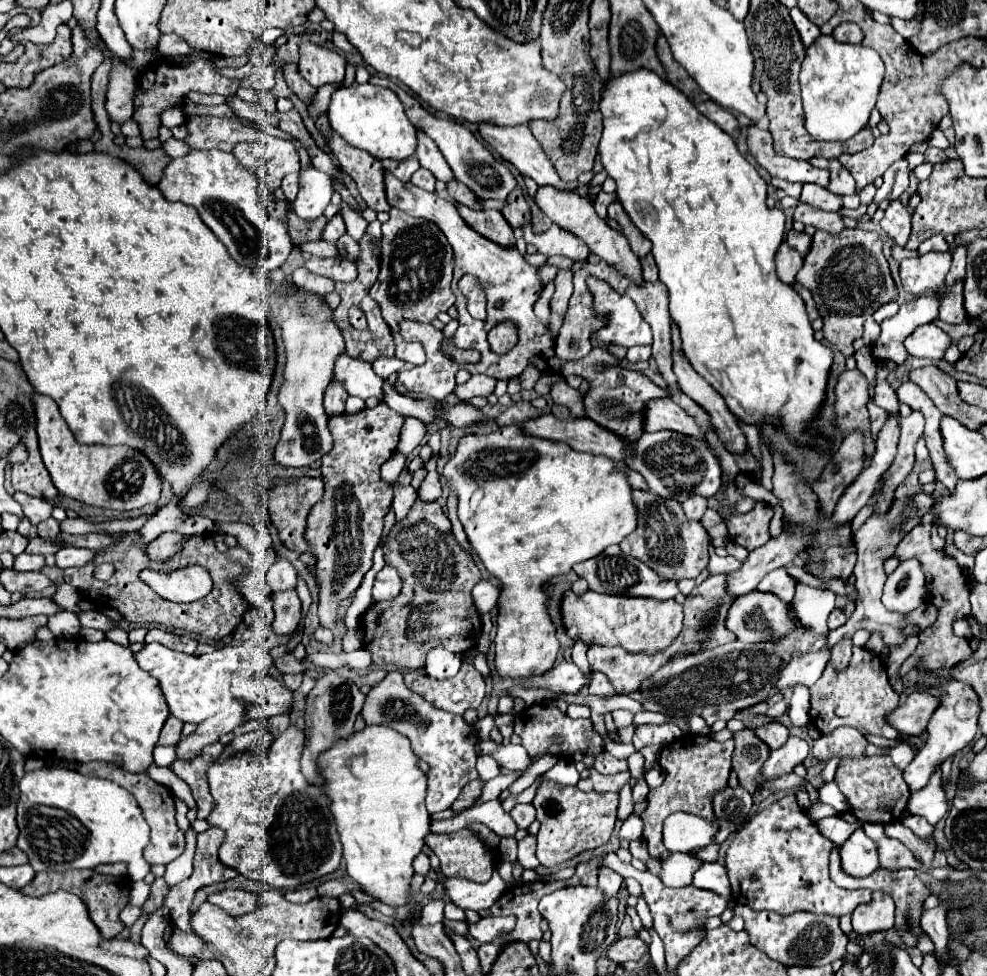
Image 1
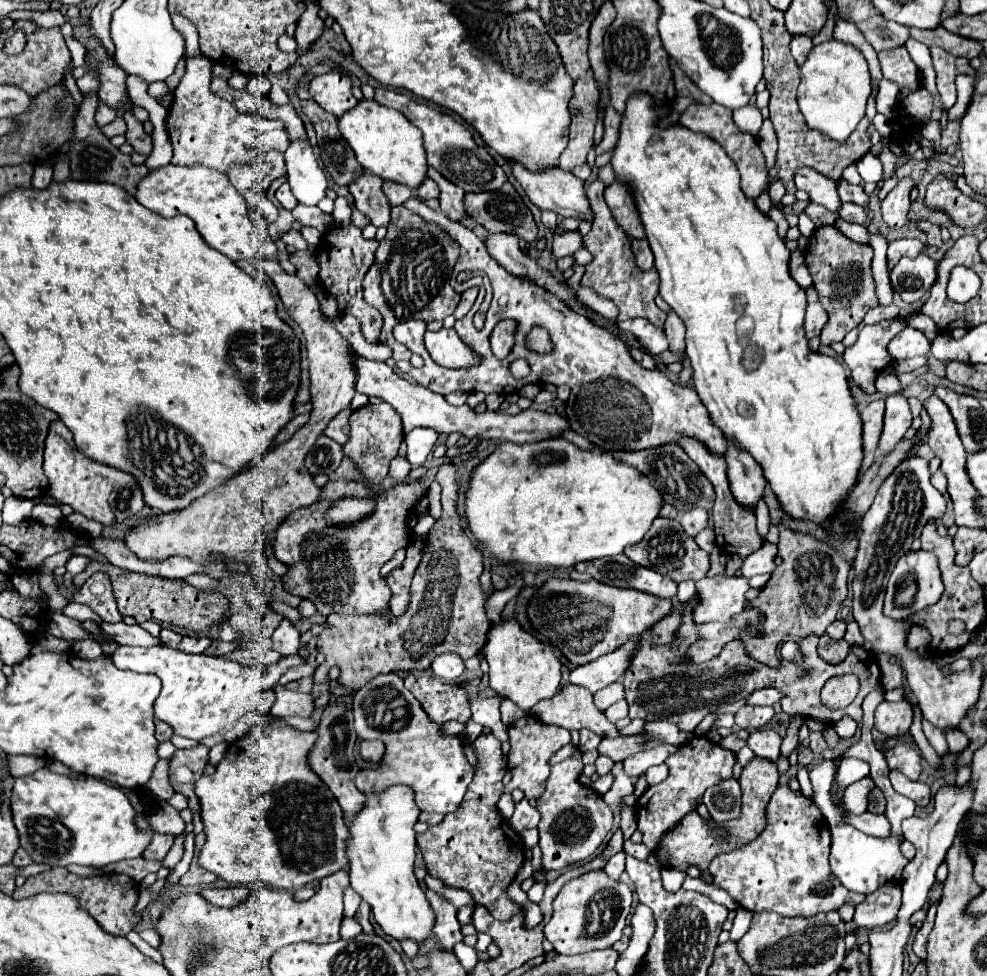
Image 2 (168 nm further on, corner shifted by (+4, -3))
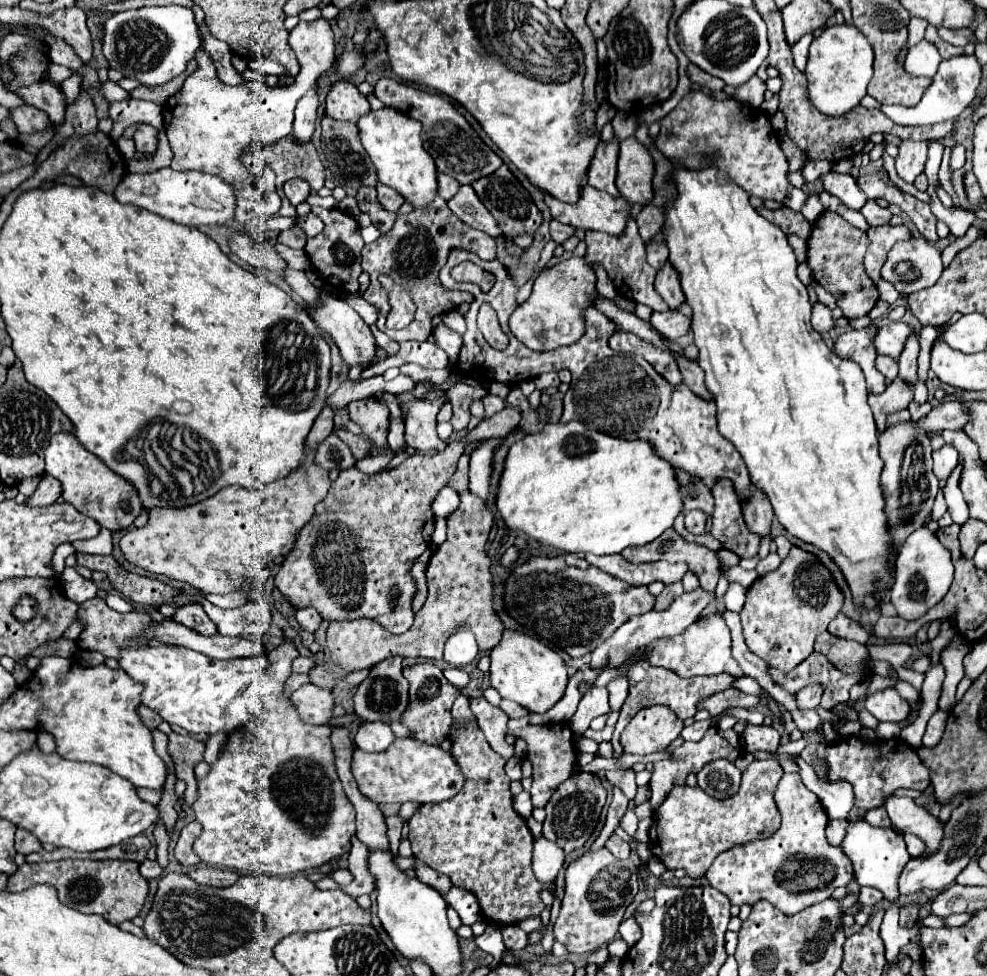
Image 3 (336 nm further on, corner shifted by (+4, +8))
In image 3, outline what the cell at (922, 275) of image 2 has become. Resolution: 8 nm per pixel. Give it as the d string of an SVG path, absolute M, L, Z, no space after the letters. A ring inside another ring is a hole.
M911 237L893 245L881 267L881 277L899 293L915 293L937 283L943 273L941 251L925 237Z

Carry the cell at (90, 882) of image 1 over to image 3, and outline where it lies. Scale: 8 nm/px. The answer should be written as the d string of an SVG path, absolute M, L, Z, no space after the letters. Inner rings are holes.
M63 859L47 863L23 863L13 875L9 875L7 891L19 893L41 883L53 885L63 905L83 913L97 913L111 925L119 925L127 919L137 917L149 891L147 879L139 873L139 863L119 861L119 859L107 859L107 861Z

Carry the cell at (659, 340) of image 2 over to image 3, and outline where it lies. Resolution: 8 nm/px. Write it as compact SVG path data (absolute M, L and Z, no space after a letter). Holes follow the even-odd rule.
M667 311L667 313L653 313L649 321L659 333L663 333L669 339L679 339L691 329L691 317L685 317L679 311Z

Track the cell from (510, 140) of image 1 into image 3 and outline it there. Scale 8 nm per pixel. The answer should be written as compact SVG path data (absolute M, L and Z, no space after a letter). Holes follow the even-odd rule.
M589 185L583 187L581 191L581 199L579 203L571 205L571 203L561 203L559 199L551 197L551 195L545 195L545 203L549 205L551 209L551 215L553 219L557 219L559 223L567 223L567 225L573 225L581 231L601 231L601 233L607 233L607 235L623 235L625 233L625 227L627 227L627 219L631 217L631 203L625 201L623 197L613 197L605 191L597 191ZM625 213L627 213L627 219L625 219Z

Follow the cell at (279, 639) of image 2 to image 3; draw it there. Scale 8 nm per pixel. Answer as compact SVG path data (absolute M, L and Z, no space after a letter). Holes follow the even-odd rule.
M281 643L269 653L269 667L259 679L265 695L263 715L249 719L247 725L229 735L219 761L211 767L209 775L199 781L197 801L191 809L195 821L201 823L201 835L193 843L193 851L207 865L281 877L319 869L351 849L349 839L355 833L355 811L337 777L331 727L305 723L291 699L283 695L285 681L291 677L291 661L297 655L293 643Z

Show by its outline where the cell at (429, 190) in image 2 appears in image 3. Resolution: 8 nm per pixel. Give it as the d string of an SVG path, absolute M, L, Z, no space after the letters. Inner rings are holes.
M437 175L437 179L439 179L439 195L445 199L445 201L449 201L453 195L457 195L457 191L459 191L459 187L461 187L461 183L459 181L455 181L453 177L447 177L447 175Z

